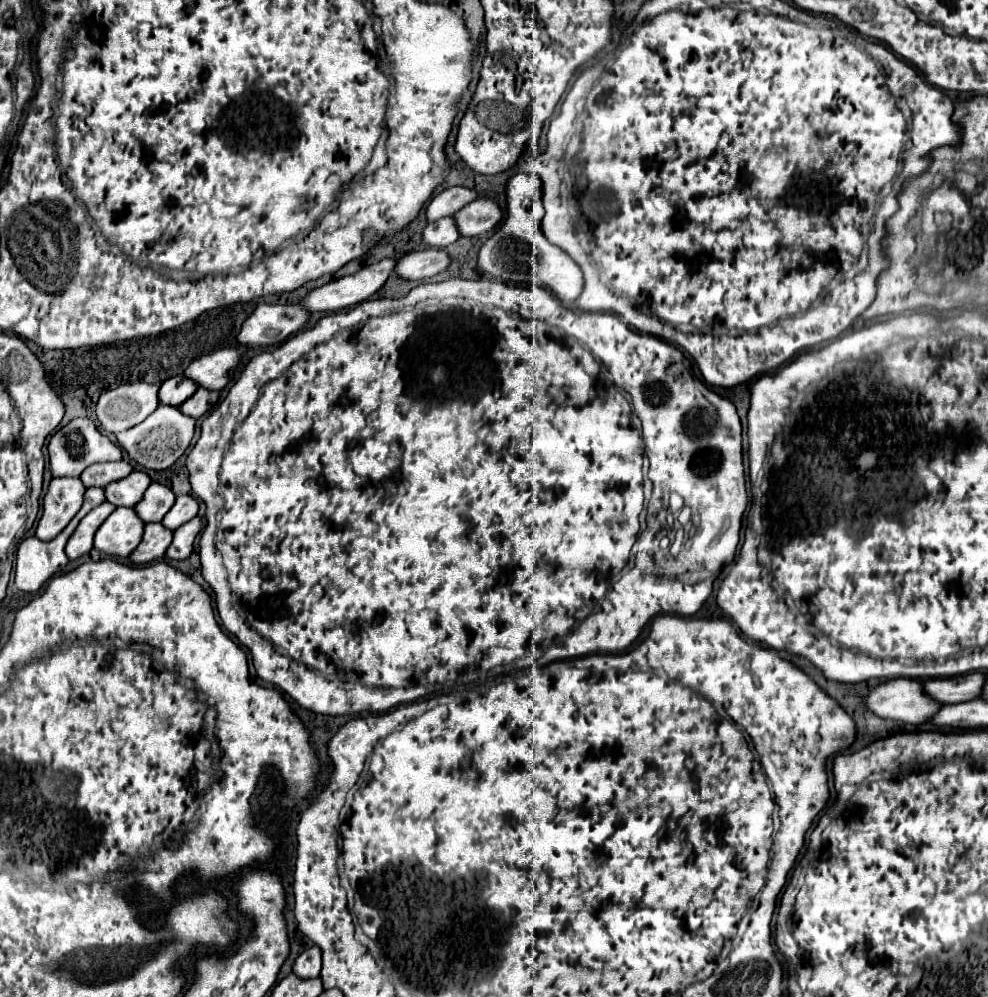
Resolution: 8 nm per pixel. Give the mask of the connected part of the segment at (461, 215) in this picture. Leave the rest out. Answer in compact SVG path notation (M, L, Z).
M478 198L476 202L470 202L460 212L456 212L454 220L460 234L472 238L490 232L502 220L502 210L494 200Z

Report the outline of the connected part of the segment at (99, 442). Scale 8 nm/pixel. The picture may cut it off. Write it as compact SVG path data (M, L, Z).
M76 418L50 438L48 456L52 476L80 476L92 464L122 460L122 448L110 442L110 438L106 438L90 418Z

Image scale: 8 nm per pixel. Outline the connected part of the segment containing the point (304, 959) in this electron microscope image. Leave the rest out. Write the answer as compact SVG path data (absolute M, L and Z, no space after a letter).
M318 946L302 952L294 964L294 974L300 978L316 978L322 970L322 950Z

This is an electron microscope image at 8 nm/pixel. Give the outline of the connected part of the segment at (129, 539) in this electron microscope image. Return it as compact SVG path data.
M116 508L94 536L94 548L110 556L128 558L142 542L144 522L134 508Z

